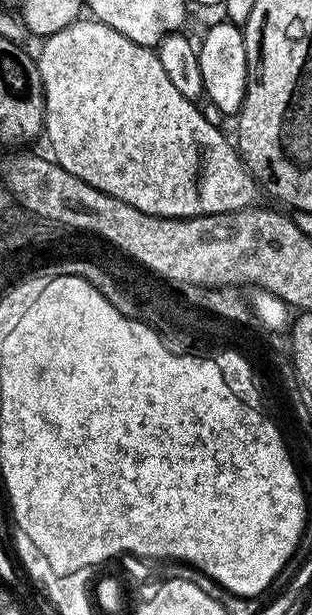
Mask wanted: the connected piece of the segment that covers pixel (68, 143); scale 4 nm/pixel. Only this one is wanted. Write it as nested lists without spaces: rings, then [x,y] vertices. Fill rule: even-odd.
[[[78,19],[63,27],[63,31],[55,31],[55,35],[44,38],[40,42],[41,54],[36,54],[37,70],[41,76],[41,86],[45,92],[45,123],[43,126],[44,136],[49,136],[49,145],[53,148],[52,156],[57,164],[63,166],[71,175],[83,179],[91,187],[95,187],[108,197],[116,201],[127,203],[131,207],[147,215],[159,217],[206,217],[216,213],[234,213],[240,209],[250,208],[259,194],[259,186],[253,180],[249,170],[241,161],[241,155],[237,152],[234,142],[229,141],[200,113],[194,102],[179,95],[179,90],[173,86],[171,79],[167,79],[167,71],[163,71],[163,63],[158,59],[152,48],[135,43],[127,39],[119,31],[107,27],[103,22],[96,19]]]

